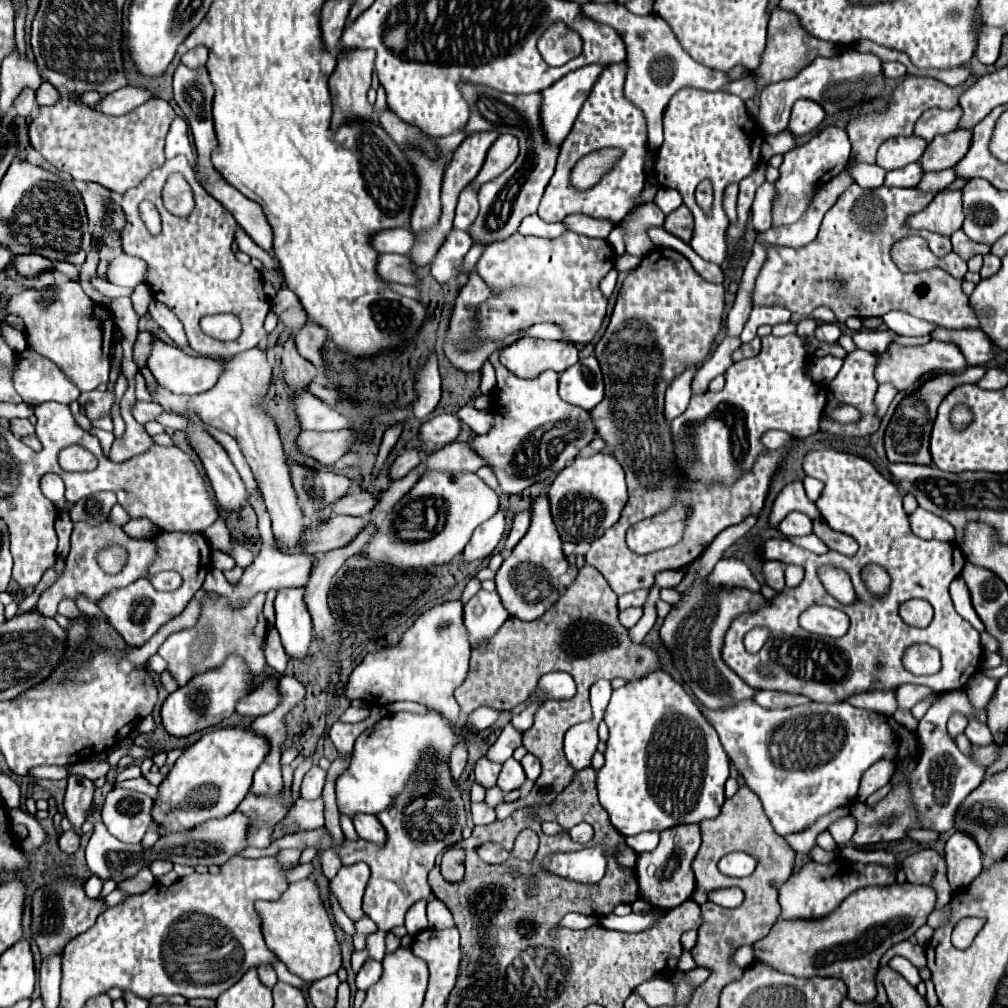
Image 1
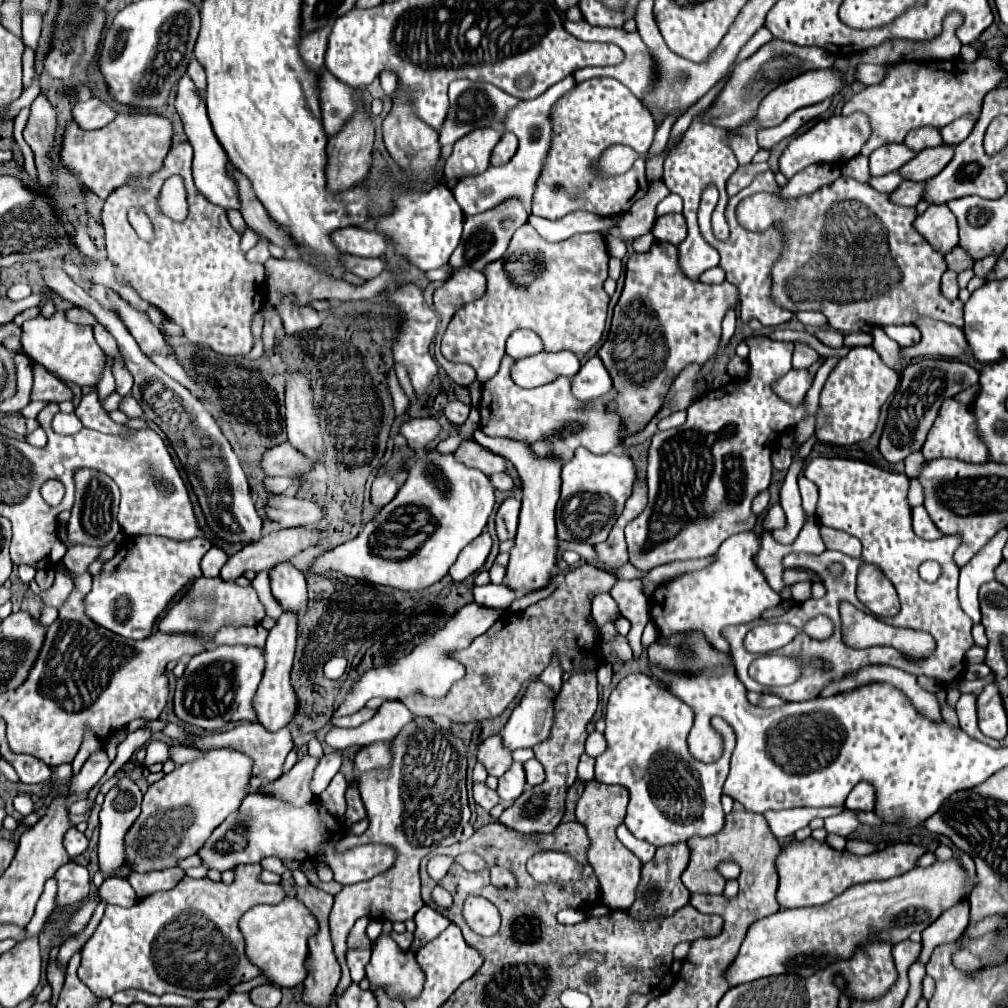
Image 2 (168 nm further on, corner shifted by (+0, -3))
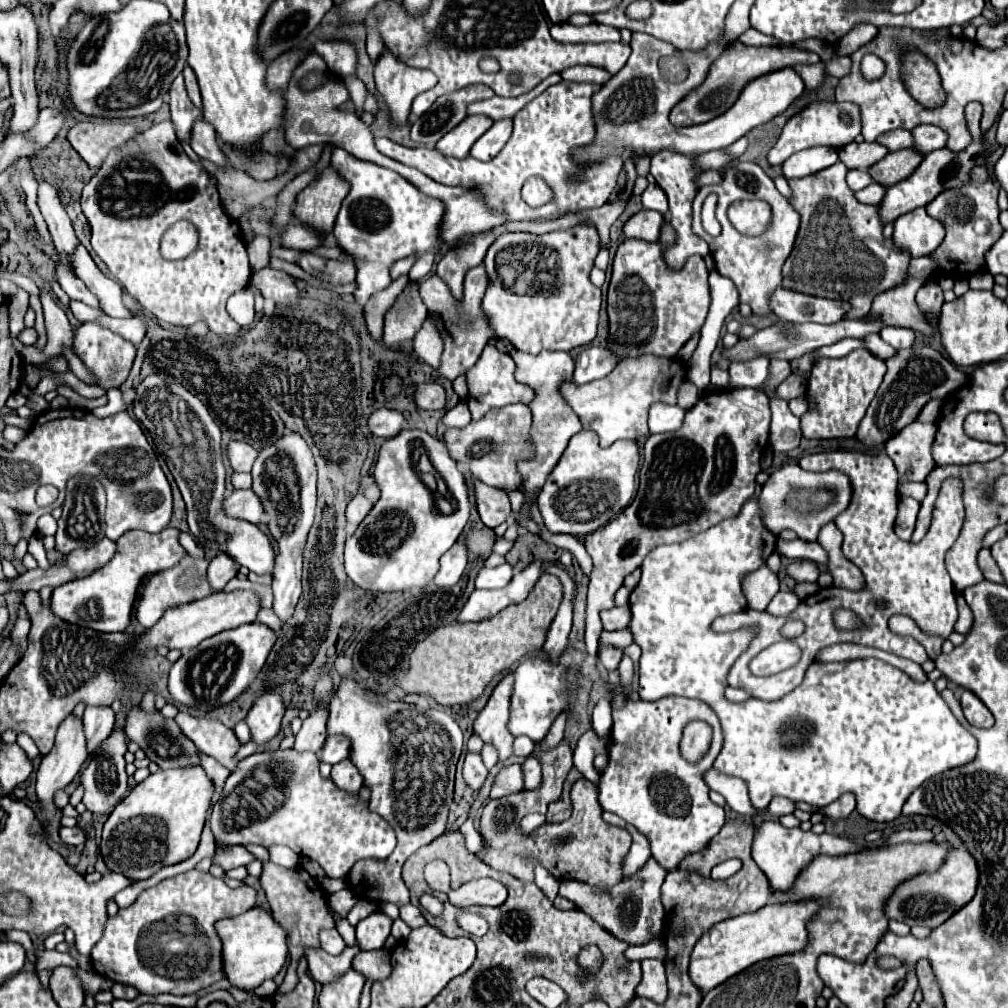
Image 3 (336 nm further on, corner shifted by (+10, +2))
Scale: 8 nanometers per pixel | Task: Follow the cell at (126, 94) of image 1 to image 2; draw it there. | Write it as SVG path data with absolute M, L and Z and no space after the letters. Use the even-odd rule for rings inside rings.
M90 98L84 102L74 104L72 108L72 120L82 128L82 130L96 130L108 124L110 118L114 118L116 112L112 110L112 106L104 104L98 98Z

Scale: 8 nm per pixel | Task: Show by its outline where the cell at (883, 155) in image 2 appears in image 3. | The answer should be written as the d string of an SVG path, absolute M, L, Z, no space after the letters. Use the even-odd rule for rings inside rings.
M850 143L848 147L838 149L838 157L840 161L844 161L844 165L848 169L870 169L874 163L878 163L880 159L884 159L888 155L888 149L880 143Z

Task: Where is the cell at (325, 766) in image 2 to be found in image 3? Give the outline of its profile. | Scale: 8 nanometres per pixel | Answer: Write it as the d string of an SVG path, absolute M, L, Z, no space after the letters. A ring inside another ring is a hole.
M332 735L326 739L324 747L320 749L320 761L322 763L340 763L350 753L350 741L344 735Z

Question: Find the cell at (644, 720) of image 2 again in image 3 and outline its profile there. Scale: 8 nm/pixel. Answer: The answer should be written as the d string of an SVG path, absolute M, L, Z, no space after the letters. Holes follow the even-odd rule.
M626 695L624 707L612 709L608 765L600 771L598 801L604 811L616 813L634 825L650 841L652 857L668 871L678 867L688 853L704 849L724 825L724 809L710 801L710 789L704 781L722 743L724 733L716 713L698 699L662 697L658 701L630 701ZM692 719L702 719L714 729L710 751L700 763L684 761L678 751L680 731Z

